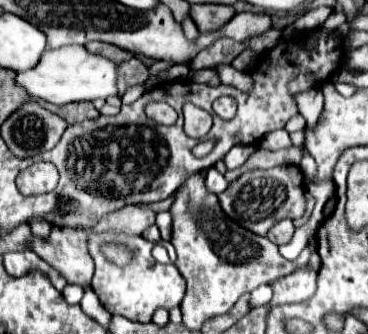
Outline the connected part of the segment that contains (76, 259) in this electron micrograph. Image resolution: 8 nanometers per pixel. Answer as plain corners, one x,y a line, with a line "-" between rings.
53,228
49,240
31,238
31,250
57,268
69,284
91,284
93,260
87,252
87,234
83,230

